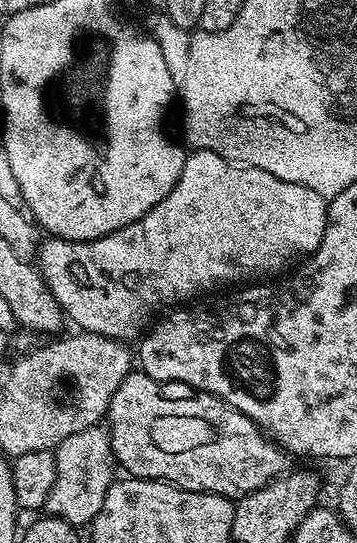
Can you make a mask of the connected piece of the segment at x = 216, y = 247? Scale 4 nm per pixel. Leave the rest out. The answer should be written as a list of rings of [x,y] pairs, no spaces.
[[[196,149],[187,156],[176,187],[152,211],[136,219],[136,223],[128,223],[128,227],[95,241],[65,241],[47,236],[38,246],[36,268],[60,303],[63,314],[69,320],[71,317],[81,332],[130,343],[155,320],[154,313],[193,302],[190,301],[193,297],[209,289],[221,285],[238,287],[251,279],[266,279],[269,273],[289,270],[305,262],[324,239],[327,208],[327,198],[312,191],[312,187],[276,179],[268,171],[239,165],[216,151]]]

